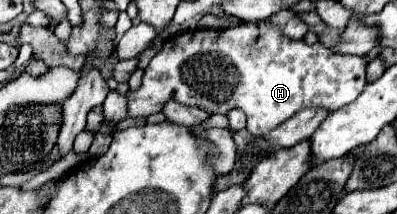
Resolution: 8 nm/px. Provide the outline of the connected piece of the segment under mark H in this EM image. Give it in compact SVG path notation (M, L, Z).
M268 20L242 22L236 28L226 30L190 30L164 40L162 50L150 60L144 70L138 90L128 92L128 116L148 118L162 112L168 100L186 106L198 106L210 114L228 114L232 108L240 108L248 116L248 132L264 136L302 108L324 108L328 112L338 110L354 102L366 86L366 60L360 56L332 54L330 48L320 42L308 46L302 40L284 40Z

